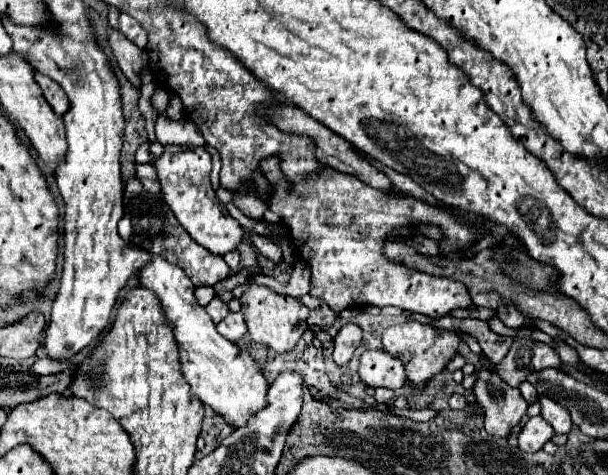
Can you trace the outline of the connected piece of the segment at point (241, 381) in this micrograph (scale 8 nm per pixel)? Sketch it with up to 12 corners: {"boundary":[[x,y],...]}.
{"boundary":[[178,265],[138,271],[192,393],[232,427],[266,407],[250,353],[220,337]]}

